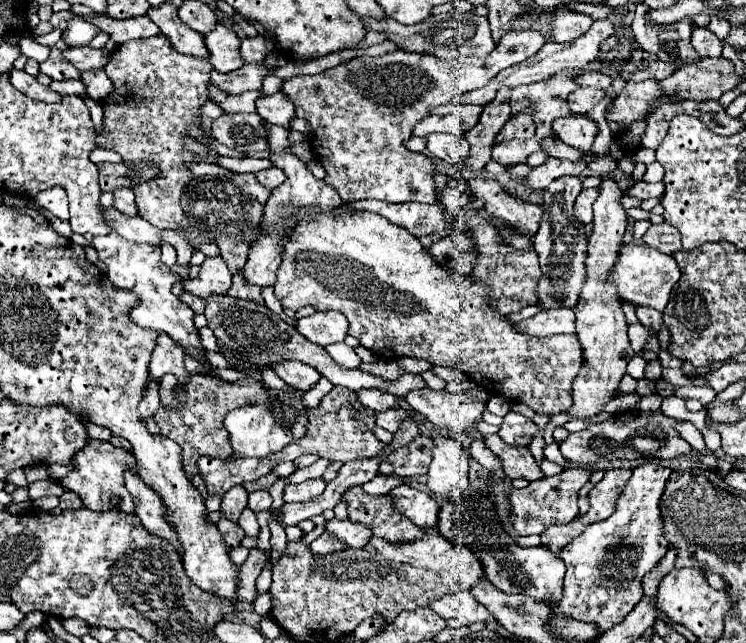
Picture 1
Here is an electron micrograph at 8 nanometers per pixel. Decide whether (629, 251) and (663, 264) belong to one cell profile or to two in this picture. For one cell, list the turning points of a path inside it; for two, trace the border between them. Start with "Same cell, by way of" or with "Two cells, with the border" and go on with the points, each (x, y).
Same cell, by way of (646, 261)

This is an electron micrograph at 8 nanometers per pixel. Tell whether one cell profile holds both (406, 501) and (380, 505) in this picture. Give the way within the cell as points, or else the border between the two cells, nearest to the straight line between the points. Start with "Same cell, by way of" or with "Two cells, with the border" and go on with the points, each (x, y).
Two cells, with the border (389, 495), (393, 497), (395, 507), (404, 516), (407, 516), (407, 519), (410, 519), (418, 528), (425, 530)

